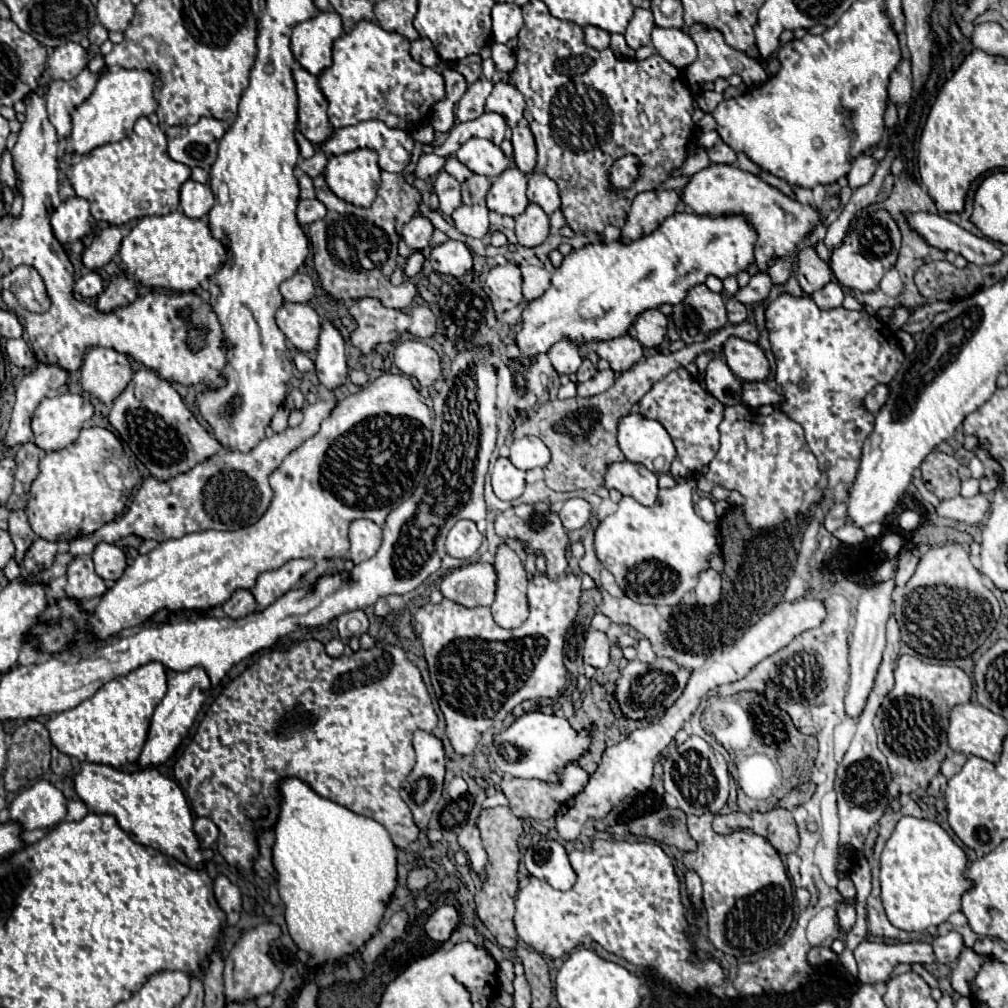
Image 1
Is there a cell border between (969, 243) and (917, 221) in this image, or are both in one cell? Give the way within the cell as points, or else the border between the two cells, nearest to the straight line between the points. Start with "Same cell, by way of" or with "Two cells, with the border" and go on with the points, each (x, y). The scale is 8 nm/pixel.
Same cell, by way of (959, 235)

